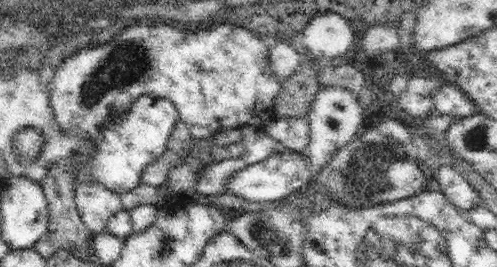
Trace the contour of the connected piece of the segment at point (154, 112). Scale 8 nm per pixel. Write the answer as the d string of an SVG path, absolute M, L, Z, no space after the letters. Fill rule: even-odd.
M141 96L130 106L130 110L126 110L124 114L114 113L112 117L114 117L112 124L108 124L106 128L100 128L103 134L100 134L99 142L96 143L96 154L90 162L90 177L92 177L94 183L102 184L108 190L120 194L144 184L146 166L166 152L168 138L170 138L172 129L175 128L175 124L179 119L179 112L169 98Z

